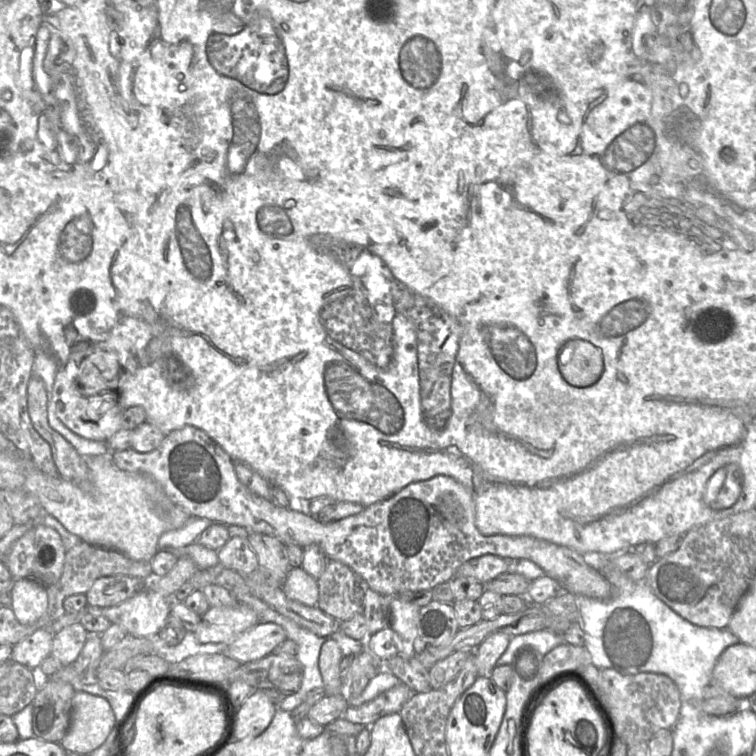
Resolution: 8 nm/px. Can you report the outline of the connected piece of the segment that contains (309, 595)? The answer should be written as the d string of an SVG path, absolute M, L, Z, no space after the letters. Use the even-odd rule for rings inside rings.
M302 567L290 568L283 581L282 589L291 600L307 606L317 606L318 580L305 572Z

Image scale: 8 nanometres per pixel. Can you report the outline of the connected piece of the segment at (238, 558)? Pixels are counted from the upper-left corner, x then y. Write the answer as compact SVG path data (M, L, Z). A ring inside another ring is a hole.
M233 535L217 551L219 564L237 571L241 575L252 573L258 568L258 558L245 535Z

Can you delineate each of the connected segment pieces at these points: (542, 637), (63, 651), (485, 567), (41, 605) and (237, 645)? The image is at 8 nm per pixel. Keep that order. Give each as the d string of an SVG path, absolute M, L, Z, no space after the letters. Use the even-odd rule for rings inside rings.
M548 629L512 636L497 665L511 665L515 653L523 646L530 646L542 655L546 655L561 643L563 643L562 637Z
M80 622L66 626L54 634L50 655L62 666L72 665L88 637L89 632Z
M487 554L462 564L456 571L455 577L472 577L486 584L501 574L506 573L507 569L508 560Z
M34 579L14 580L11 597L11 609L21 624L36 622L48 607L46 587Z
M258 622L226 645L224 653L241 664L260 660L287 639L278 624Z

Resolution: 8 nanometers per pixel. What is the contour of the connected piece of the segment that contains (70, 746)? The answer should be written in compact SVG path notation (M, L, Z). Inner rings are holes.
M75 691L70 727L59 744L65 751L89 755L102 745L114 725L114 713L106 699Z

